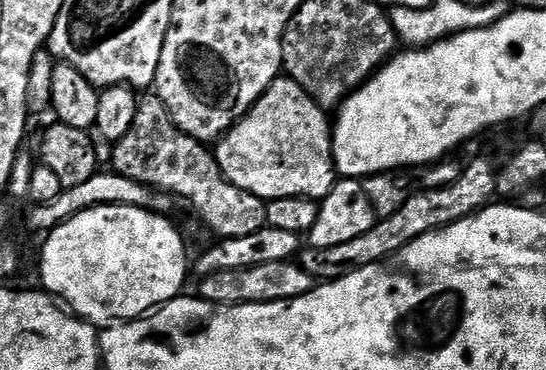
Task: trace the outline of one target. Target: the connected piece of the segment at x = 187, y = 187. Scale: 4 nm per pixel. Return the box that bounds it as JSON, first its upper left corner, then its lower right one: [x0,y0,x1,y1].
[111,92,267,239]

